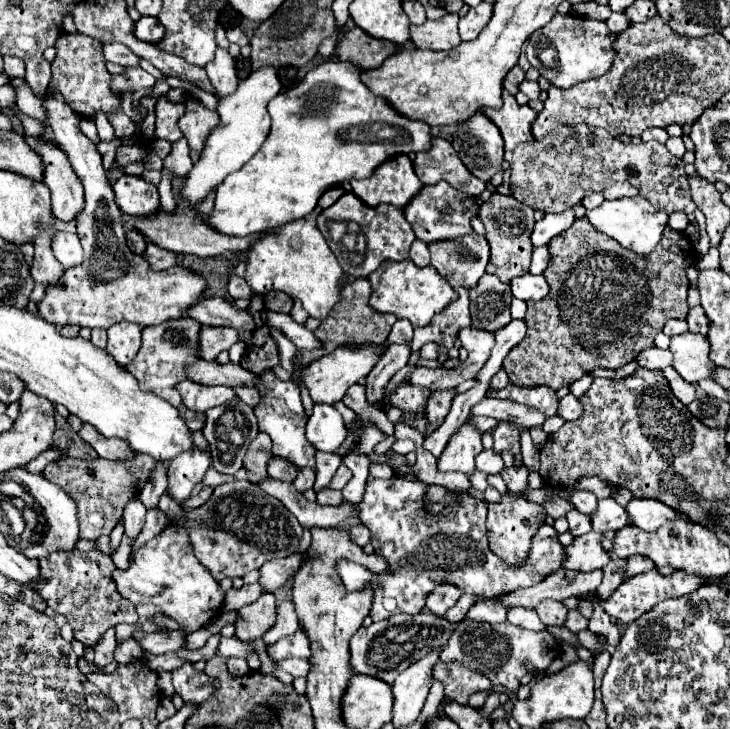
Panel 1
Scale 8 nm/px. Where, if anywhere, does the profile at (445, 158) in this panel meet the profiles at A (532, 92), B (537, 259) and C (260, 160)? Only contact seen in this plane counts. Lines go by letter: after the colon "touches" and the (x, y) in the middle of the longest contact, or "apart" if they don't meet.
A: apart
B: apart
C: touches (428, 149)

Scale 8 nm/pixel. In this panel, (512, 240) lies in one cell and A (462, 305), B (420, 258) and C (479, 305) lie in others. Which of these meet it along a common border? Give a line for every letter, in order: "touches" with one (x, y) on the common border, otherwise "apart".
A: apart
B: apart
C: touches (497, 277)

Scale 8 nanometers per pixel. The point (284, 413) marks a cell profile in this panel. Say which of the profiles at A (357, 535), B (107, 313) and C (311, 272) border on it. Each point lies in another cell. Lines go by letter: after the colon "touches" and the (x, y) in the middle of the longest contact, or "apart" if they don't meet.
A: apart
B: apart
C: apart

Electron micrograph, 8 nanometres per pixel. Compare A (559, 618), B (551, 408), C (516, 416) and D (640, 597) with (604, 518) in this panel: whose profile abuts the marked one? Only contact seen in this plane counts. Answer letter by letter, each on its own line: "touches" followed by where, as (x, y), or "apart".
A: apart
B: apart
C: apart
D: apart

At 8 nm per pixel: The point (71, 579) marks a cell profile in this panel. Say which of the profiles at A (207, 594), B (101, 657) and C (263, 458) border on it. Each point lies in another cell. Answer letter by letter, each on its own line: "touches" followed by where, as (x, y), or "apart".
A: touches (118, 591)
B: touches (102, 635)
C: apart

